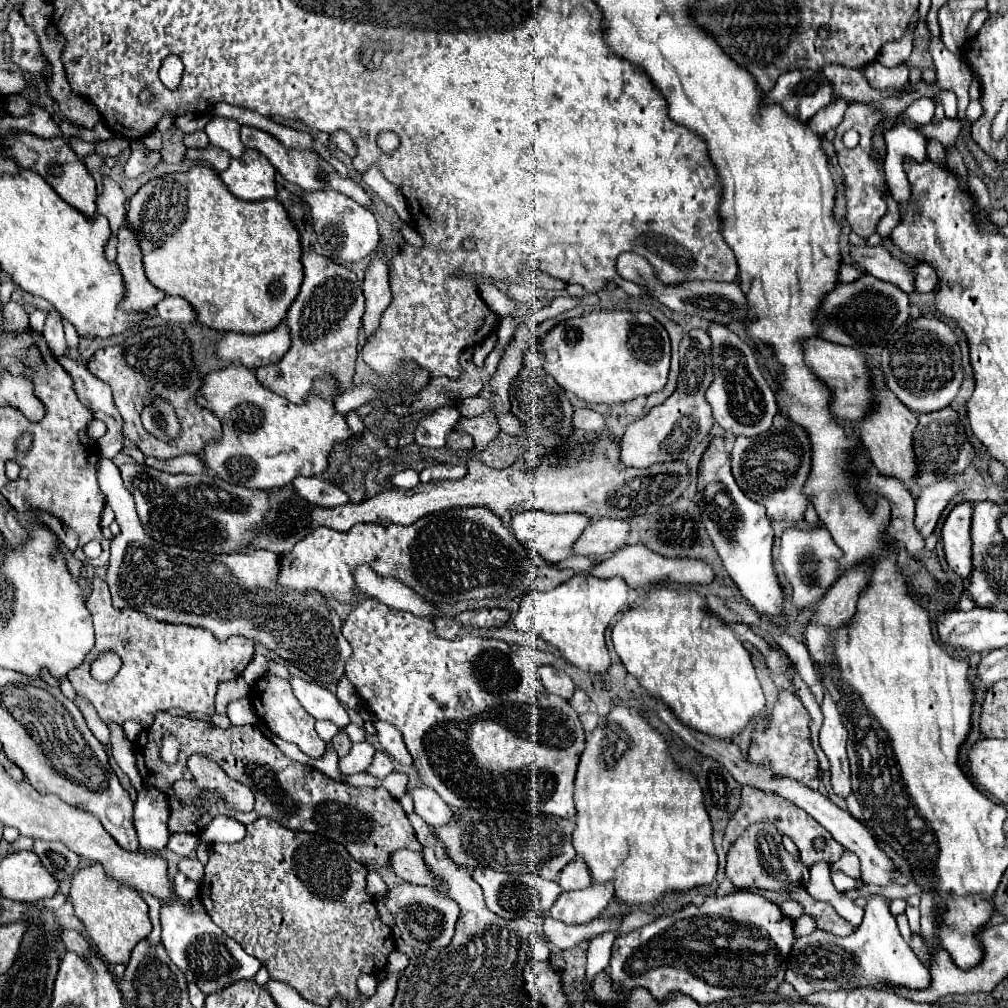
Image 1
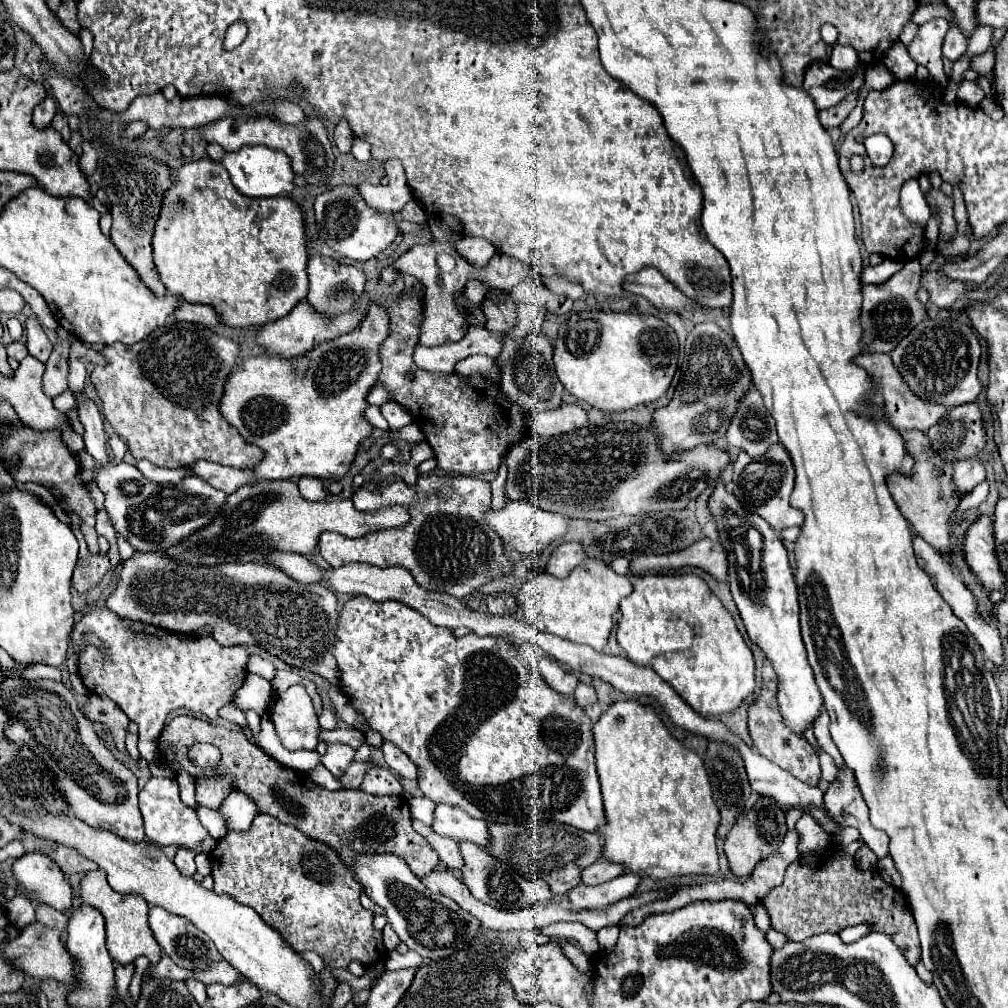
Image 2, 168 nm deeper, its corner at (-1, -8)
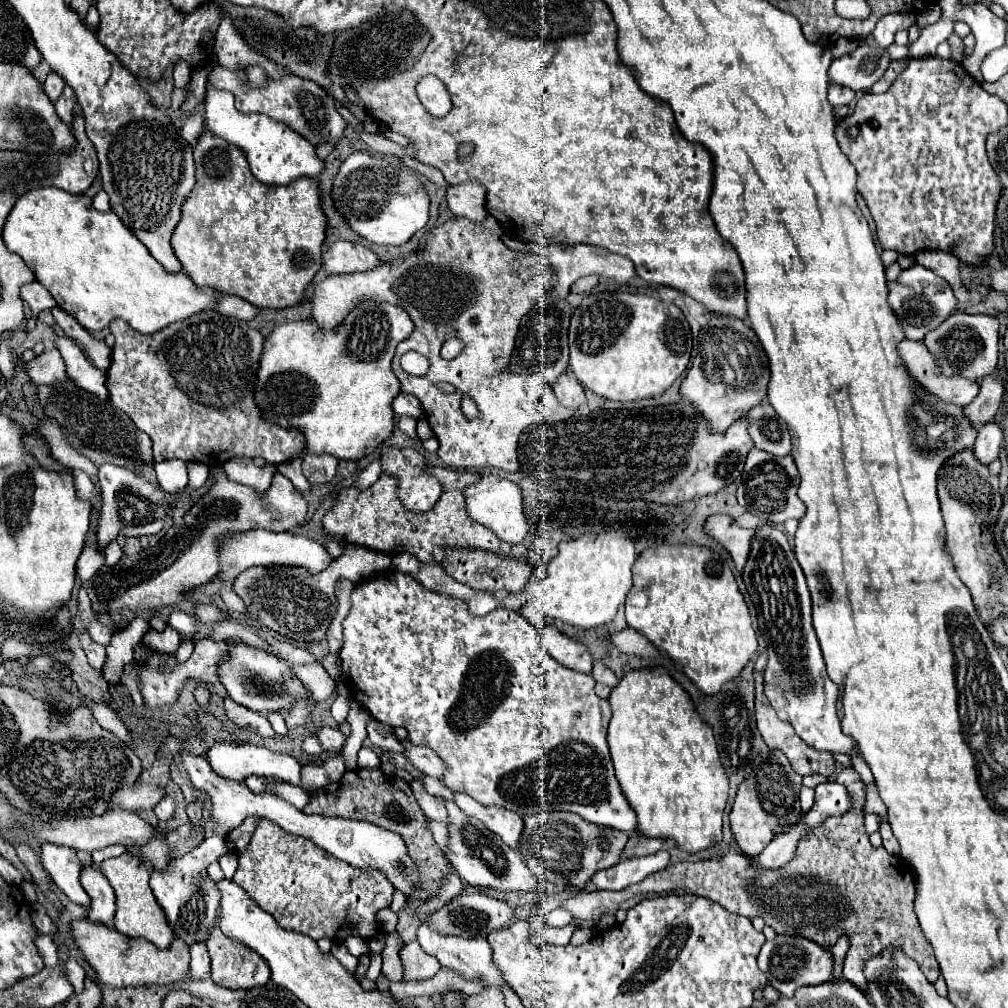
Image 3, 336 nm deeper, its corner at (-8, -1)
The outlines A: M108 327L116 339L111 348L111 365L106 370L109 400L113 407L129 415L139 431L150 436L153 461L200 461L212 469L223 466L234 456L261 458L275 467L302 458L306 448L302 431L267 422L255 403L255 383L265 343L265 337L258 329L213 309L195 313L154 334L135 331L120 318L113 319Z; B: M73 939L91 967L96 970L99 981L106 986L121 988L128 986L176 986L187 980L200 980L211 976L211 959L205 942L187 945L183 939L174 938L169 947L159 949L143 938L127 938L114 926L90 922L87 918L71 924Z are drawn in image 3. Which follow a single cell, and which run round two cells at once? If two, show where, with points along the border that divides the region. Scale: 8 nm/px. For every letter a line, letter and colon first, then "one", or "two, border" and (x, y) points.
A: one
B: two, border (189, 946), (190, 962), (188, 976), (190, 978)

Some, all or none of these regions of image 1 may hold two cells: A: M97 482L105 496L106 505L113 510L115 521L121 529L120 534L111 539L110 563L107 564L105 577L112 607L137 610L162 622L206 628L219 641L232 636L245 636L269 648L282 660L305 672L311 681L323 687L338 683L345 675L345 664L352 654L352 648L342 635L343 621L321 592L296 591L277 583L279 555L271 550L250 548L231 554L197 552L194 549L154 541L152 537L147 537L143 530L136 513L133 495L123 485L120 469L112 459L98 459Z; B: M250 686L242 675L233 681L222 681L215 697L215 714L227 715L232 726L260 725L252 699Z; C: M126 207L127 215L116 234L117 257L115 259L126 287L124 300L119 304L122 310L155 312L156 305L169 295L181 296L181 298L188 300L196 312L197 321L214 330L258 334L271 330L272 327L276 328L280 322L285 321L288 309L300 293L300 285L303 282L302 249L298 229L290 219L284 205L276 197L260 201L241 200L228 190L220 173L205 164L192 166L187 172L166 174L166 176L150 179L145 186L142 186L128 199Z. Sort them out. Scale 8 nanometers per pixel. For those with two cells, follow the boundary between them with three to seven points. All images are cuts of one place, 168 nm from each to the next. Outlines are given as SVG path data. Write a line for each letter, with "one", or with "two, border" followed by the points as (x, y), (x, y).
A: one
B: two, border (249, 696), (232, 700), (226, 706), (227, 714)
C: two, border (126, 216), (127, 222), (136, 234), (140, 246), (145, 275), (166, 295)

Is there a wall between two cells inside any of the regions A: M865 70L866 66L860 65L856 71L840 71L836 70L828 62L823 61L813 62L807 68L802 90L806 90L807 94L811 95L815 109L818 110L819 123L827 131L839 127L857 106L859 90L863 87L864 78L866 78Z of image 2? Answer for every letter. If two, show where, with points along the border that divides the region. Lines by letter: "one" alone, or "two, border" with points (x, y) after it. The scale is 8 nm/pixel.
A: two, border (858, 91), (848, 94), (837, 104), (818, 111)

